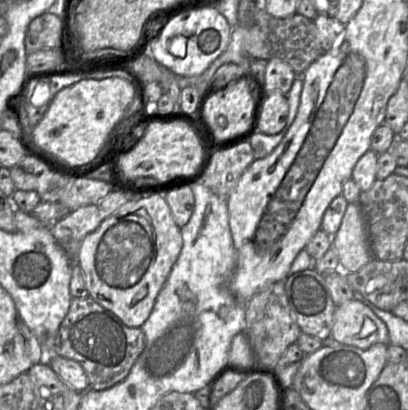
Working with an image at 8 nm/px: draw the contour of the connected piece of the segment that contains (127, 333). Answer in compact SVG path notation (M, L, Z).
M89 296L72 297L68 313L56 334L51 356L77 361L85 371L89 389L105 390L127 377L144 347L145 336L140 327L126 326Z

